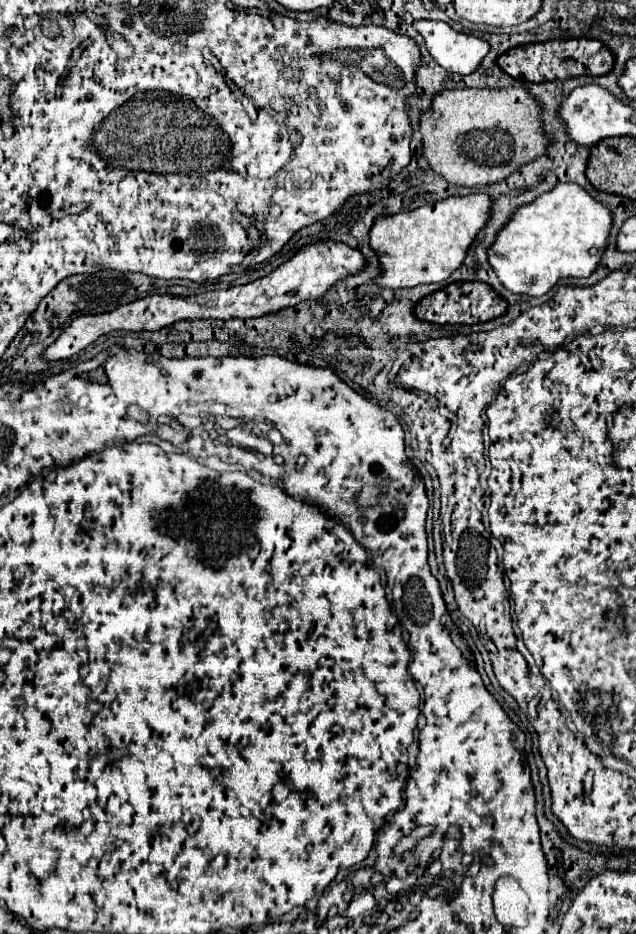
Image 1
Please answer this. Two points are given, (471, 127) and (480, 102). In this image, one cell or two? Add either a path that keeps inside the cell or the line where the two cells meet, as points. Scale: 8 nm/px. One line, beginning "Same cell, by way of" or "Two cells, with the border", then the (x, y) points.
Same cell, by way of (480, 115)

